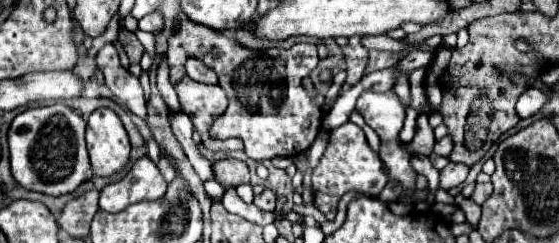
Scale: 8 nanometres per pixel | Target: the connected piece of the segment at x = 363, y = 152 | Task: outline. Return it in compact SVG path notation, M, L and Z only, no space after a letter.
M347 121L341 127L337 127L337 129L331 131L329 147L327 147L321 163L313 171L313 205L323 215L327 215L329 219L333 219L335 211L337 211L339 199L347 191L359 191L359 193L365 193L369 197L375 197L375 195L379 195L383 191L383 187L387 185L387 181L389 179L383 173L383 165L379 161L379 155L369 147L363 129L359 125Z

